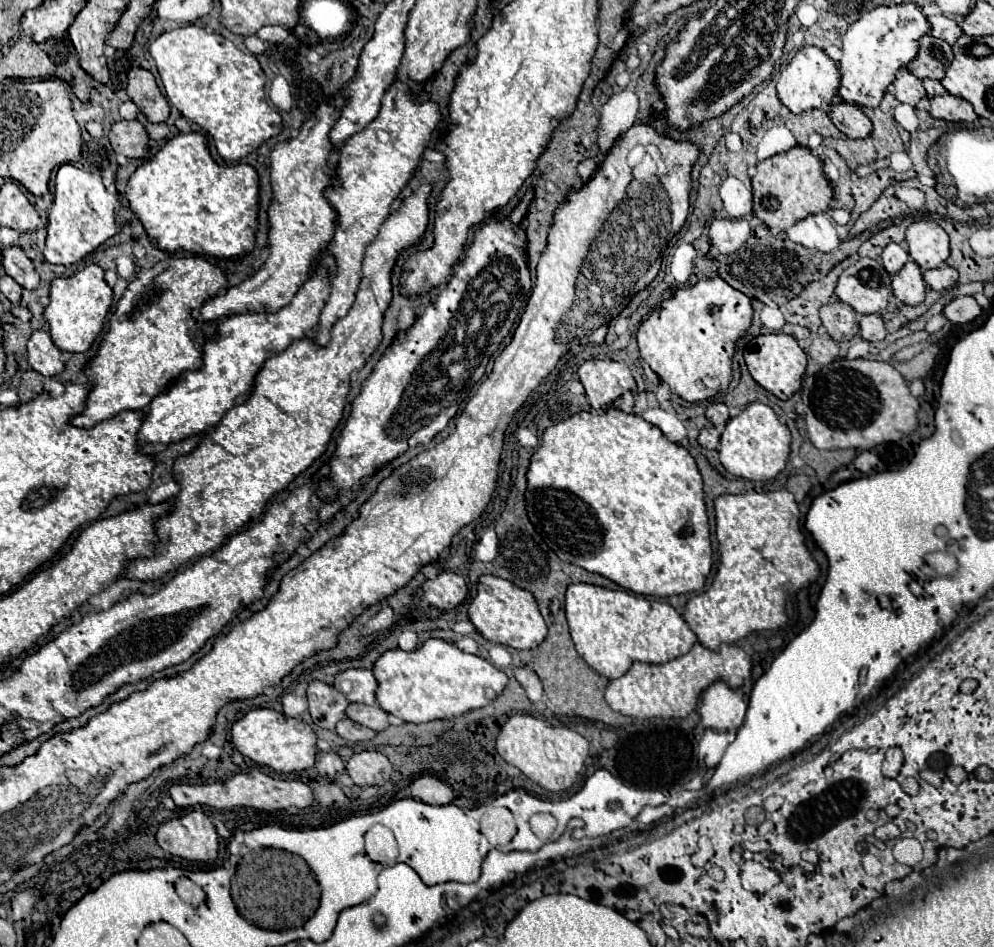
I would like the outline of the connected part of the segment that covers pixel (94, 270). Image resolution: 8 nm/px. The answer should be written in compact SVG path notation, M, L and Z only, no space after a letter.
M89 265L71 277L59 277L51 281L51 291L49 291L51 303L47 305L43 317L49 325L51 339L61 351L85 353L93 345L95 337L101 333L113 299L113 291L105 283L103 275L105 273L99 265Z

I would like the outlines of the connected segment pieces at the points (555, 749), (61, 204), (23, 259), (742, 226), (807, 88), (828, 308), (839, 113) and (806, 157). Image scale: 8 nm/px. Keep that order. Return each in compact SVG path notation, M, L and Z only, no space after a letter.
M511 715L507 723L501 727L497 737L497 753L517 769L521 769L533 783L541 785L547 791L565 791L569 789L579 771L585 765L589 743L583 735L567 729L567 727L553 727L543 719L533 715Z
M69 163L61 165L55 177L55 201L49 211L49 223L47 223L47 245L45 245L45 259L49 263L57 265L73 265L91 251L95 251L101 243L105 243L109 237L119 233L117 225L117 213L119 201L115 195L111 195L101 177L93 175L89 171L77 169Z
M17 245L5 247L3 251L5 273L11 275L23 289L35 289L39 285L39 273L35 271L31 259Z
M715 219L709 225L709 243L723 255L735 253L751 235L749 221L745 219Z
M805 45L795 53L793 61L781 71L777 81L777 95L781 103L787 105L793 113L803 113L809 109L817 109L823 103L831 103L833 95L837 93L839 81L841 81L841 71L837 63L821 47Z
M841 301L823 305L821 323L827 329L827 333L839 343L847 343L855 335L859 335L859 325L857 325L855 311L851 309L851 305L841 303Z
M839 103L835 107L835 111L831 113L831 121L849 139L865 139L871 135L873 129L869 117L857 105L847 105L847 103Z
M793 147L787 153L773 155L757 163L753 185L753 213L755 217L775 231L787 231L791 225L811 213L823 213L829 207L833 189L823 175L821 159L811 155L805 147Z

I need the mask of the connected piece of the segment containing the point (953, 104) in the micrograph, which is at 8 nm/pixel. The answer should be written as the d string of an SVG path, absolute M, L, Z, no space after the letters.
M941 95L941 97L933 97L931 99L931 111L929 115L933 119L945 119L945 121L975 121L977 115L971 107L971 103L957 99L953 95Z

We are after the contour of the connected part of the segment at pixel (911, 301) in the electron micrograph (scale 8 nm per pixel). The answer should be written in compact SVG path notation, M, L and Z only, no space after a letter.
M907 261L905 267L893 277L893 295L905 305L919 305L925 299L925 281L919 265Z

